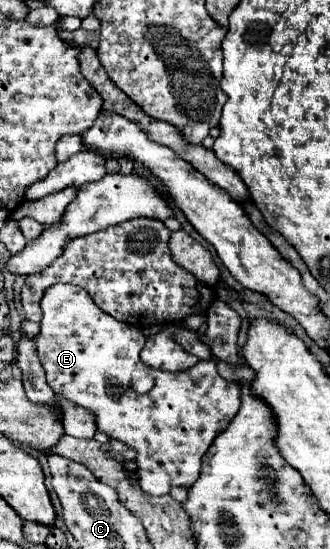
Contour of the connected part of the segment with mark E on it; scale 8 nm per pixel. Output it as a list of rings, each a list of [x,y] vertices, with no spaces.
[[[71,284],[51,286],[41,300],[41,310],[41,330],[37,336],[33,336],[33,342],[37,348],[37,356],[47,372],[47,382],[51,384],[51,388],[55,388],[55,394],[93,412],[97,422],[101,424],[97,426],[99,432],[125,442],[131,450],[137,452],[135,464],[139,486],[143,492],[151,496],[163,496],[169,494],[173,486],[189,488],[199,476],[203,454],[207,452],[211,442],[225,430],[225,426],[229,426],[229,422],[235,418],[241,404],[241,386],[237,382],[223,380],[217,374],[217,362],[207,360],[197,362],[193,368],[183,372],[163,372],[151,368],[155,386],[147,394],[137,394],[131,386],[131,374],[135,370],[149,370],[139,358],[139,352],[147,340],[139,328],[119,322],[105,312],[99,312],[91,296],[83,288]]]

